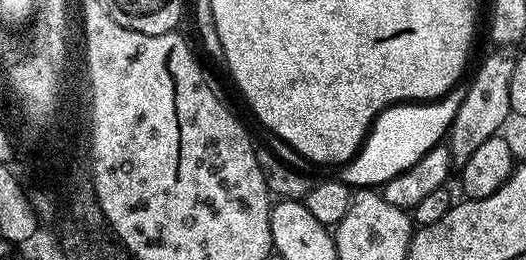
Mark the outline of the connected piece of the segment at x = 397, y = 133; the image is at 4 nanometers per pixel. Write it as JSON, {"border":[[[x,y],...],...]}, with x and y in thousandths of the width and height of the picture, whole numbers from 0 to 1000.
{"border":[[[886,165],[876,265],[869,265],[873,292],[846,327],[842,358],[816,358],[816,373],[800,377],[755,377],[755,388],[724,404],[679,577],[679,600],[654,638],[656,708],[665,719],[722,719],[798,619],[812,577],[852,515],[854,477],[861,469],[873,396],[880,396],[880,377],[888,369],[894,300],[907,277],[909,246],[901,165]]]}

